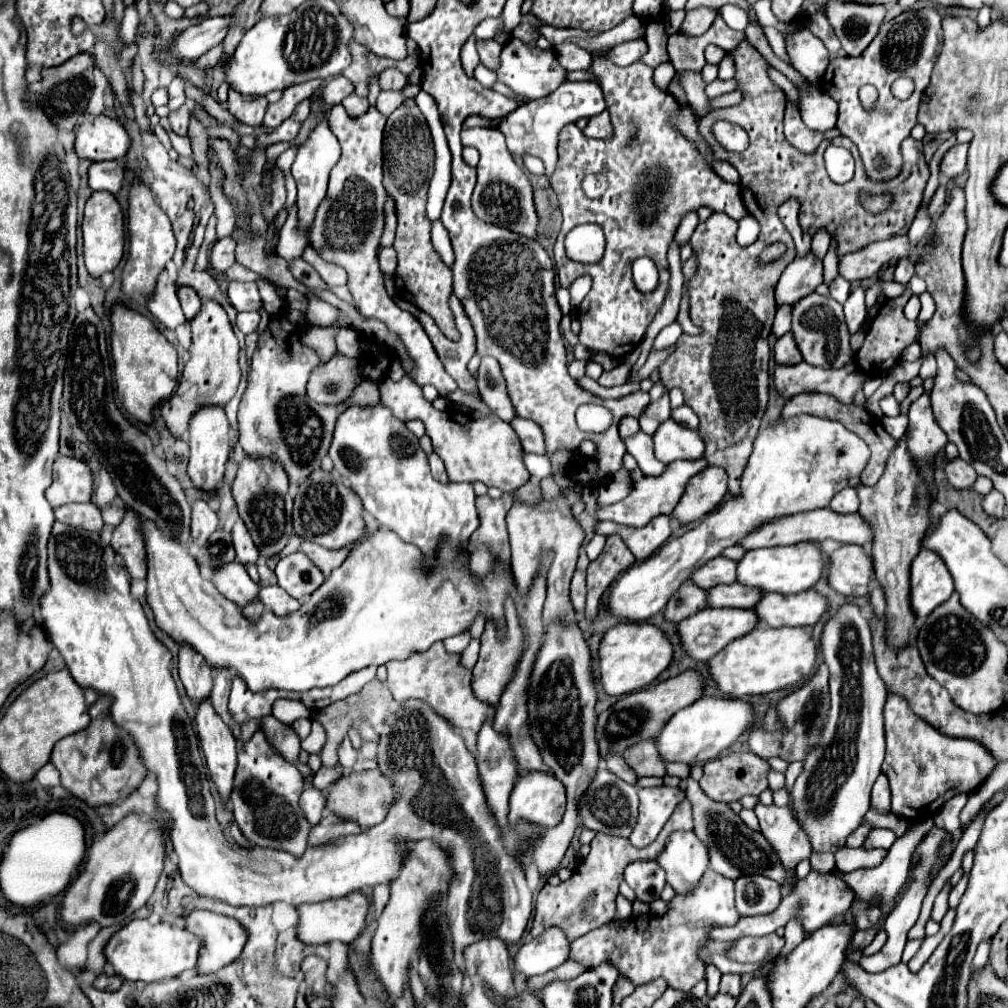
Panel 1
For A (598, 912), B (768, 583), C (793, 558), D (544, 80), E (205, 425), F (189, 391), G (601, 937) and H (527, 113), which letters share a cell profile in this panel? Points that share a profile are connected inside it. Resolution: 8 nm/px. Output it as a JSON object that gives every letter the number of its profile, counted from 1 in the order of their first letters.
{"A":1,"B":2,"C":2,"D":3,"E":4,"F":5,"G":6,"H":7}

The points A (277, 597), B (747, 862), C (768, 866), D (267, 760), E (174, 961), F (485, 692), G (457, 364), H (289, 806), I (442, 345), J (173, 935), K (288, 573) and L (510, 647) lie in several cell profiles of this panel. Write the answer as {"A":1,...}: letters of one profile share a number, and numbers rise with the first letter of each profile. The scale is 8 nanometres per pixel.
{"A":1,"B":2,"C":2,"D":3,"E":4,"F":5,"G":6,"H":3,"I":6,"J":4,"K":7,"L":5}

